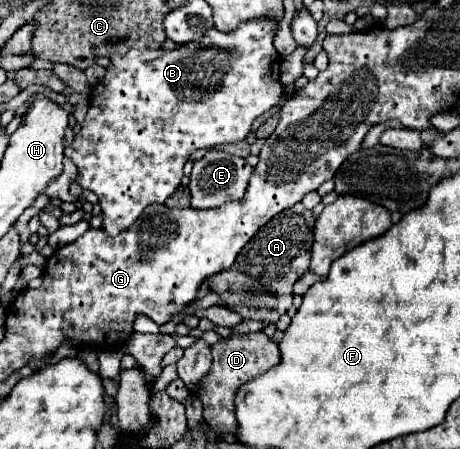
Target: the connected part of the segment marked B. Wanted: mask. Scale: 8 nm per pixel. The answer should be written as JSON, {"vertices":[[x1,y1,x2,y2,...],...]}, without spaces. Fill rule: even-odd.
{"vertices":[[252,19,252,23,240,23,238,31,230,31,230,33,222,33,216,27,212,27,210,31,206,31,206,35,202,35,202,39,198,39,194,43,180,45,174,51,166,51,166,49,158,49,158,51,128,51,126,55,120,55,120,53,112,51,108,55,110,65,106,67,104,79,98,83,98,97,96,97,96,87,92,87,88,113,86,113,86,119,82,123,80,133,76,135,78,141,64,143,64,155,70,157,72,163,78,167,78,173,76,173,74,181,82,189,88,189,88,191,98,195,100,207,102,207,102,229,110,237,116,237,118,233,126,231,140,217,140,213,148,205,164,203,180,187,182,167,184,167,184,163,190,159,190,155,196,149,208,149,214,143,236,143,236,141,242,141,250,133,252,121,258,119,268,109,272,109,282,99,284,89,282,89,282,83,280,83,280,55,278,55,278,51,272,45,272,41,276,37,276,31,278,31,278,23,270,23,270,19,266,19,266,21,264,19]]}

